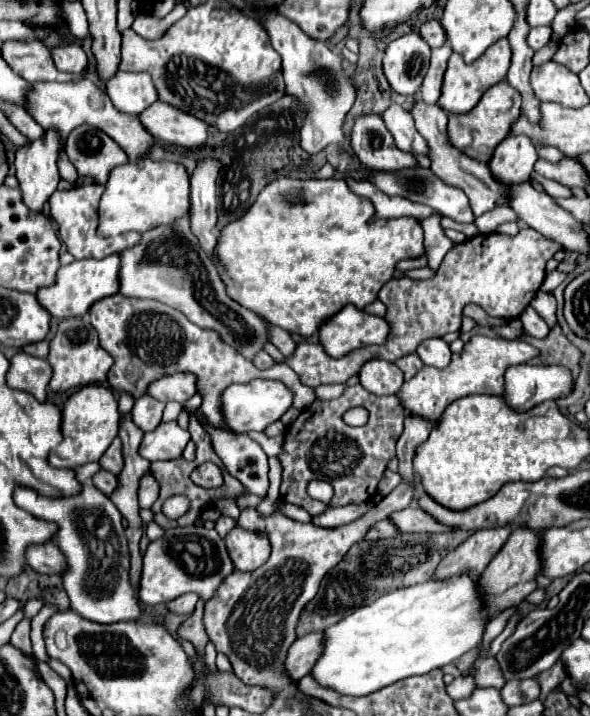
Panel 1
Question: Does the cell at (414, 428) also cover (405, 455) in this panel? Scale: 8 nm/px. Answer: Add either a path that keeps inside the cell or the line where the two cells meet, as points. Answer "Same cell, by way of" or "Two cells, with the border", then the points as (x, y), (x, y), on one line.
Same cell, by way of (413, 442)

